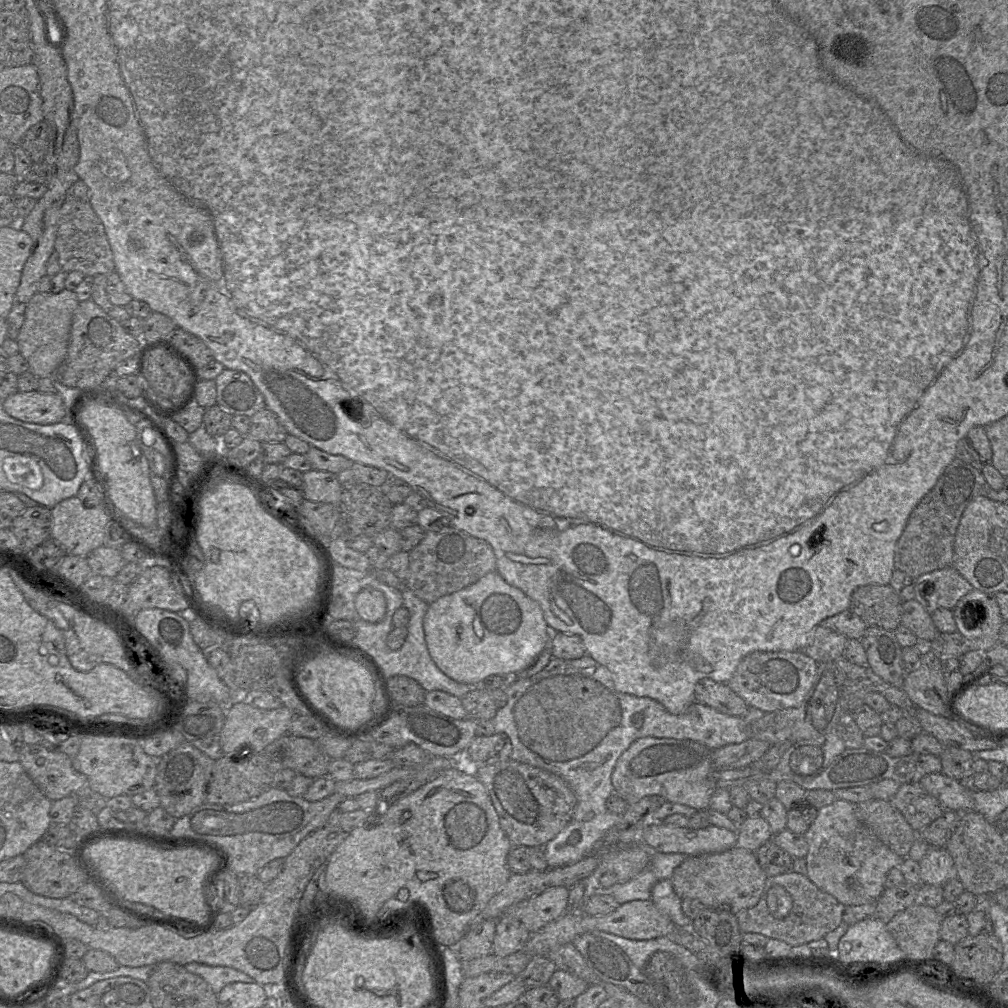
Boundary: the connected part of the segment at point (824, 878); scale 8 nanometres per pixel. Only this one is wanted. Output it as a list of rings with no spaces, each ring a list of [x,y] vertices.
[[[836,800],[818,810],[817,818],[804,834],[809,850],[806,856],[807,877],[822,891],[832,895],[845,907],[876,902],[885,889],[887,873],[899,867],[903,858],[895,854],[865,825],[856,804],[844,800]]]

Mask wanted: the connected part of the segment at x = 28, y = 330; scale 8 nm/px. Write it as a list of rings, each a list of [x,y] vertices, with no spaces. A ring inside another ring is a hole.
[[[64,289],[57,294],[37,292],[27,303],[25,320],[19,329],[16,341],[19,353],[26,359],[29,371],[40,377],[53,377],[54,372],[66,356],[72,318],[79,305],[74,291]]]

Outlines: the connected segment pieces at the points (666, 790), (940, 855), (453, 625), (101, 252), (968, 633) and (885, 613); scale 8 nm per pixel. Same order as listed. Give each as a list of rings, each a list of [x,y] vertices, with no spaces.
[[[639,738],[617,760],[611,776],[614,792],[628,804],[647,796],[659,796],[666,802],[705,811],[718,789],[714,780],[712,751],[704,744],[689,739]]]
[[[930,847],[919,866],[923,884],[943,886],[957,878],[955,863],[946,848]]]
[[[497,571],[430,603],[423,627],[429,653],[437,667],[449,678],[468,685],[479,685],[493,675],[519,674],[550,643],[550,629],[540,605],[520,589],[508,584]]]
[[[78,179],[67,191],[64,203],[59,211],[55,251],[59,255],[62,271],[79,271],[85,276],[110,274],[115,271],[113,253],[105,228],[94,211],[89,198],[89,188]]]
[[[972,589],[952,609],[957,631],[969,642],[971,650],[984,653],[999,643],[999,631],[1004,620],[994,594]]]
[[[888,585],[858,587],[851,595],[850,609],[870,627],[894,631],[901,624],[902,600]]]

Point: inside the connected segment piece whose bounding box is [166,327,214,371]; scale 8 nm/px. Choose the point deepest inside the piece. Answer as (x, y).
(190, 346)

